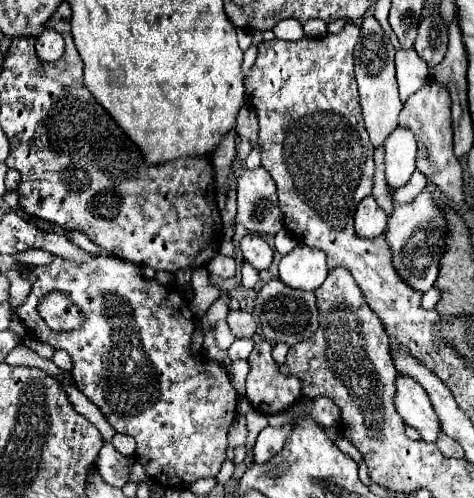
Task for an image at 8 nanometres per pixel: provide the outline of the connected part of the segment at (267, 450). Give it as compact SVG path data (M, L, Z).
M292 425L282 427L266 427L260 431L254 445L254 463L266 463L272 455L282 451L286 439L292 435Z

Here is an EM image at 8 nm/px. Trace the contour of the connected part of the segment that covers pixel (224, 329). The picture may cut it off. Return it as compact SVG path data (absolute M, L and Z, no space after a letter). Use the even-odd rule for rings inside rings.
M218 321L218 323L216 323L214 339L216 339L216 345L218 345L220 349L224 349L224 351L234 343L234 335L232 335L232 331L230 331L230 327L228 327L226 321Z

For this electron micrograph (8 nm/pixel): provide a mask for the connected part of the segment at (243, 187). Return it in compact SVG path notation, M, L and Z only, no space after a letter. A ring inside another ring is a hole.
M264 167L246 169L238 175L236 223L258 235L276 235L282 229L276 183Z

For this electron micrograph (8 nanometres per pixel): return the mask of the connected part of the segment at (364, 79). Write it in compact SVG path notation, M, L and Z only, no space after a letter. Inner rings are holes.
M366 17L360 27L360 43L354 51L354 67L356 67L356 81L360 91L360 107L366 123L366 131L370 135L370 143L374 147L382 147L384 139L398 127L398 115L404 103L398 97L396 73L394 73L394 47L384 35L376 17Z

